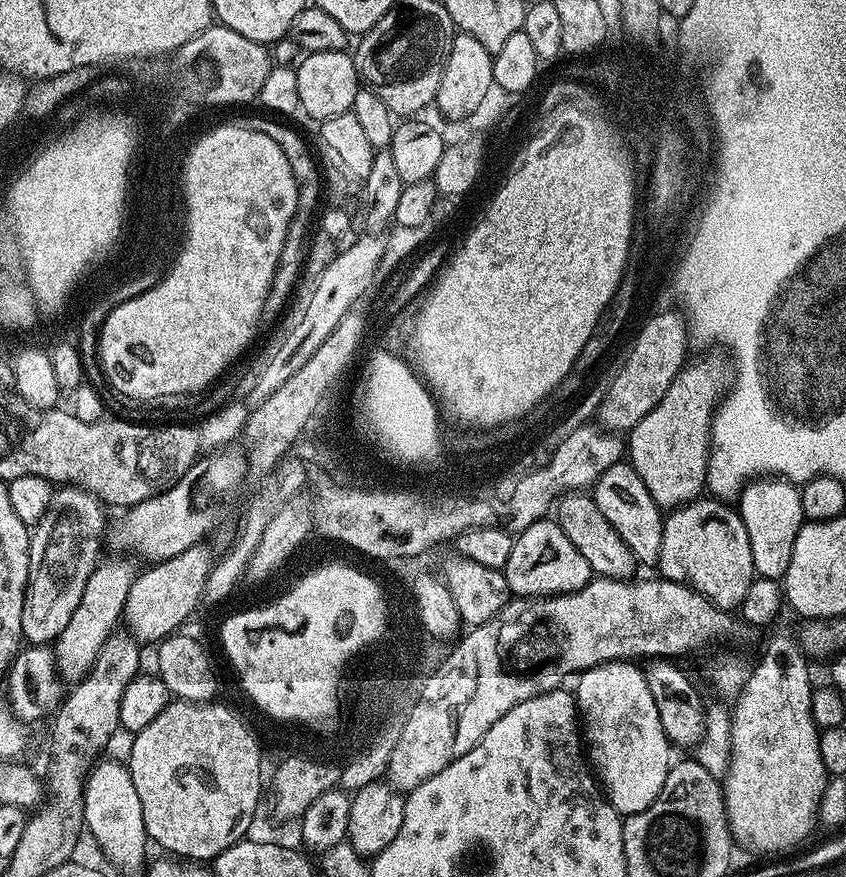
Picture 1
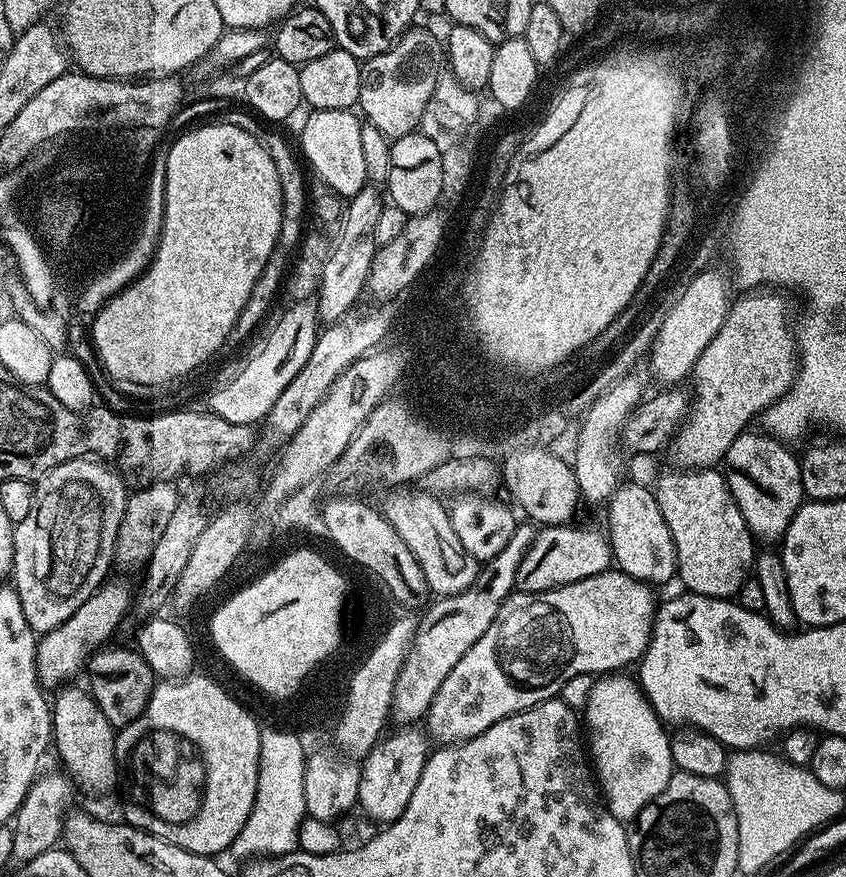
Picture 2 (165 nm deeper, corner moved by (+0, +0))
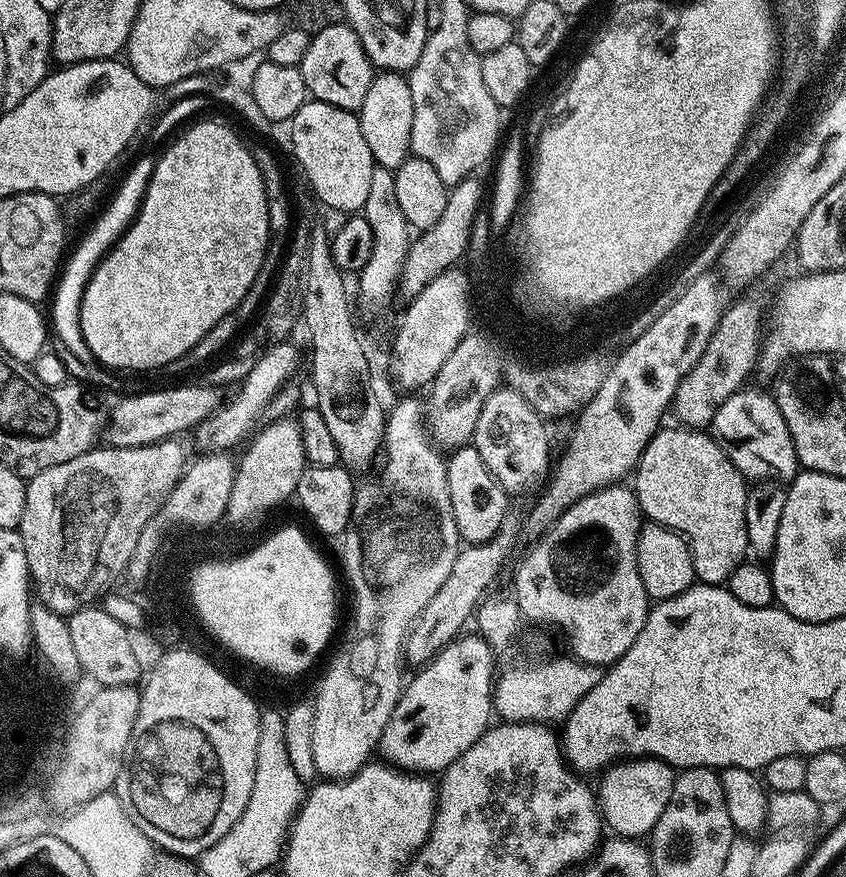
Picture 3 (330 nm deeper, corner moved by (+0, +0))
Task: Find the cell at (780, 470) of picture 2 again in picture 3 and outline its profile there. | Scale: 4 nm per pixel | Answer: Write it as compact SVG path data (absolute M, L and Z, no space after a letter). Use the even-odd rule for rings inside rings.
M745 386L739 392L730 394L722 406L718 406L718 414L714 414L710 425L711 435L720 449L728 455L730 462L748 482L790 482L798 471L798 461L794 450L794 438L790 438L790 426L786 426L786 418L782 418L782 410L778 410L778 402L771 391L759 392L753 386Z

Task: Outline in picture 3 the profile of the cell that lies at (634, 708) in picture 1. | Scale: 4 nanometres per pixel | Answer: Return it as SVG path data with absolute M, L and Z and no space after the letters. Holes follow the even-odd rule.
M633 758L605 771L598 787L598 807L607 831L625 838L647 837L670 802L677 775L665 760L651 758Z

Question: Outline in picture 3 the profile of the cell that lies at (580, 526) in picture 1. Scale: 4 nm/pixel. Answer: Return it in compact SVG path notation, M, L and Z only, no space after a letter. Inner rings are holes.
M501 386L486 398L482 414L478 414L470 444L478 450L478 454L482 454L486 470L490 470L492 477L502 485L505 492L528 492L547 472L549 475L550 465L553 463L547 426L549 425L533 408L529 397L512 387Z

